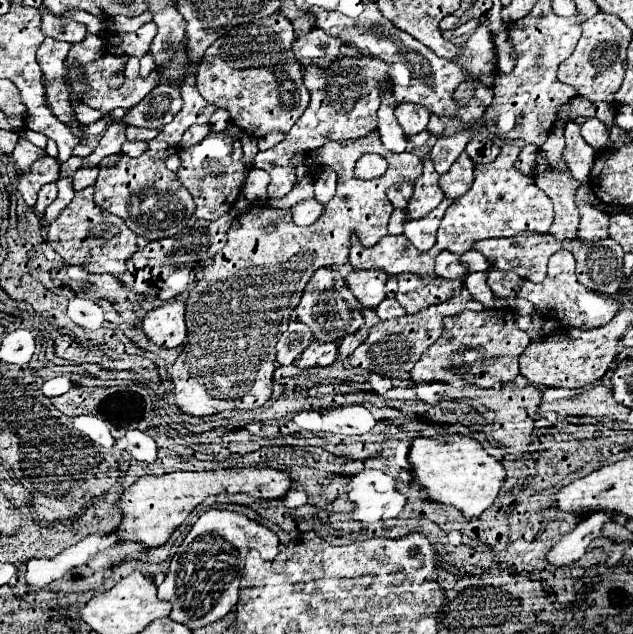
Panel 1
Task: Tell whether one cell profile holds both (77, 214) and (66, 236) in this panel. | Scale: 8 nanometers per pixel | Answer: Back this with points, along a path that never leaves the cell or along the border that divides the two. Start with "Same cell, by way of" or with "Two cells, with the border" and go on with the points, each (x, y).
Same cell, by way of (74, 226)

